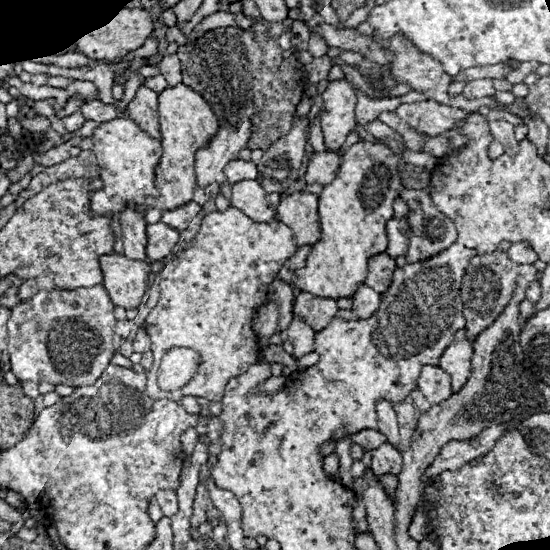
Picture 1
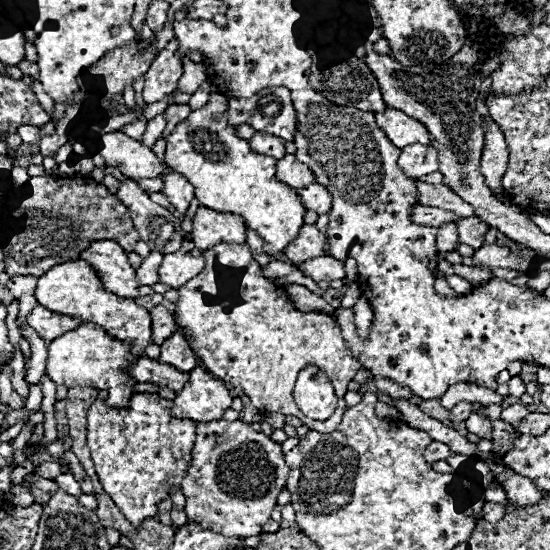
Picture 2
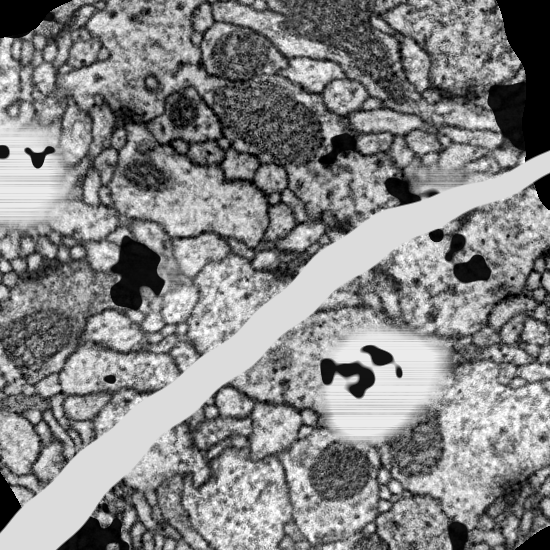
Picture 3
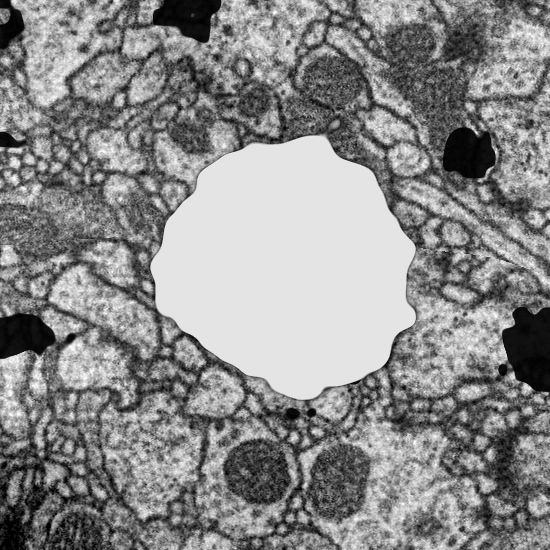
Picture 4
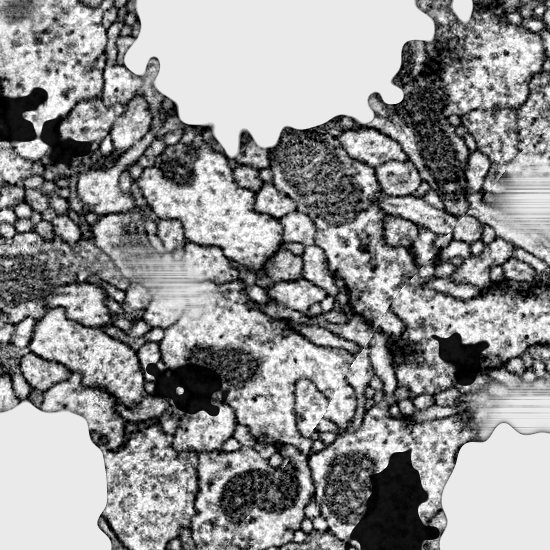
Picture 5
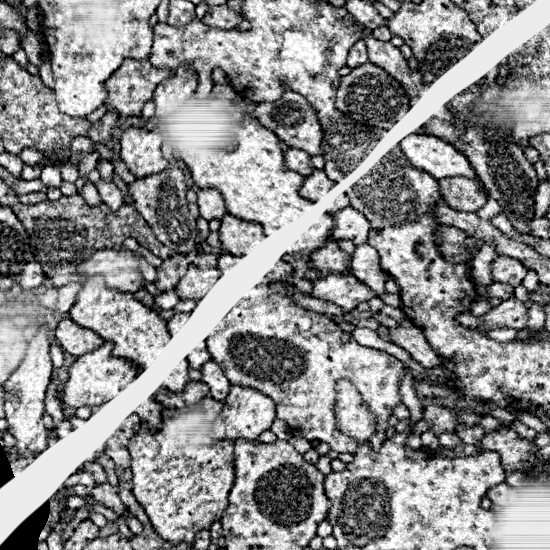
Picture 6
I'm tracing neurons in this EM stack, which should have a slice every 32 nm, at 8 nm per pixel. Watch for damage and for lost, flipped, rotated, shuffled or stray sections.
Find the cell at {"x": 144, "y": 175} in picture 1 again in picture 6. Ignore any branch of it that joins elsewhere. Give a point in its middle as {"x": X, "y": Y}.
{"x": 97, "y": 378}

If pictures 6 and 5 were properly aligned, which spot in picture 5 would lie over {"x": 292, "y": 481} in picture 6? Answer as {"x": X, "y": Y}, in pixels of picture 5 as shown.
{"x": 260, "y": 486}

